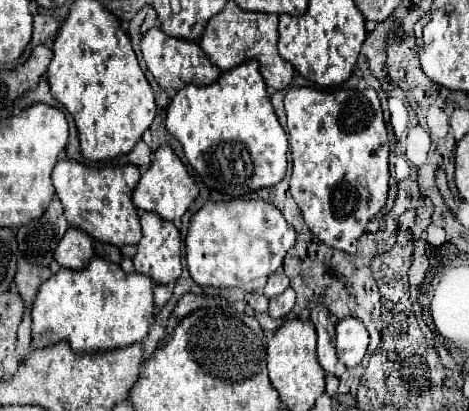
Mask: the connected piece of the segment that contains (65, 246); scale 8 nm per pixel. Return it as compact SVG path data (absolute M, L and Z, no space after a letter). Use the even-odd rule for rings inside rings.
M74 227L66 231L54 255L54 259L62 267L74 269L74 271L84 269L92 257L94 257L94 241L90 239L90 235L84 235L84 231L74 229Z

